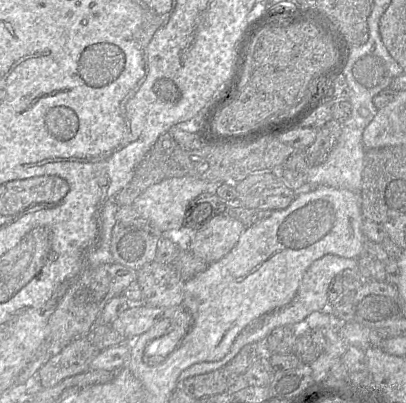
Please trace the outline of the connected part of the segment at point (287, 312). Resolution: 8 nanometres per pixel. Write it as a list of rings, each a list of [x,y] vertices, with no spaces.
[[[327,254],[314,261],[305,272],[295,297],[288,305],[269,313],[263,317],[258,324],[250,324],[247,326],[237,336],[229,352],[220,360],[196,363],[183,370],[179,375],[178,385],[181,381],[191,376],[208,373],[214,370],[222,370],[222,368],[231,361],[245,345],[265,339],[270,332],[277,327],[284,325],[298,325],[312,312],[328,310],[328,289],[330,283],[346,269],[357,269],[357,259]]]

